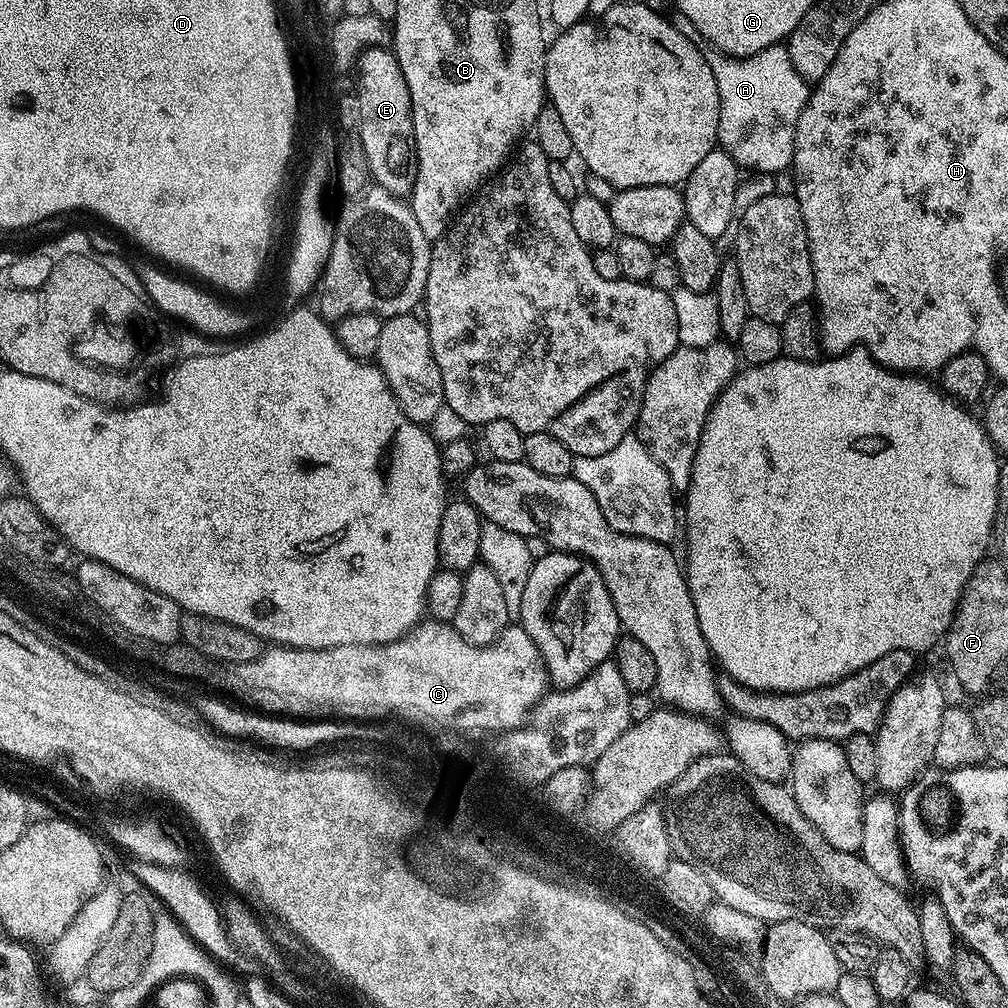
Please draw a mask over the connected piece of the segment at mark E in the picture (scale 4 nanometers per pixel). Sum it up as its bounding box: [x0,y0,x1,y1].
[358,47,416,198]

